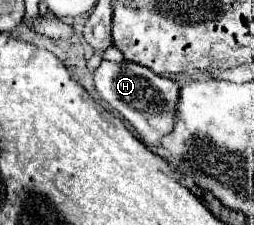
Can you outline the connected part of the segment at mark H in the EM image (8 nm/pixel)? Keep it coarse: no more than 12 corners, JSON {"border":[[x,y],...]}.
{"border":[[102,61],[98,95],[150,145],[172,129],[178,85]]}

